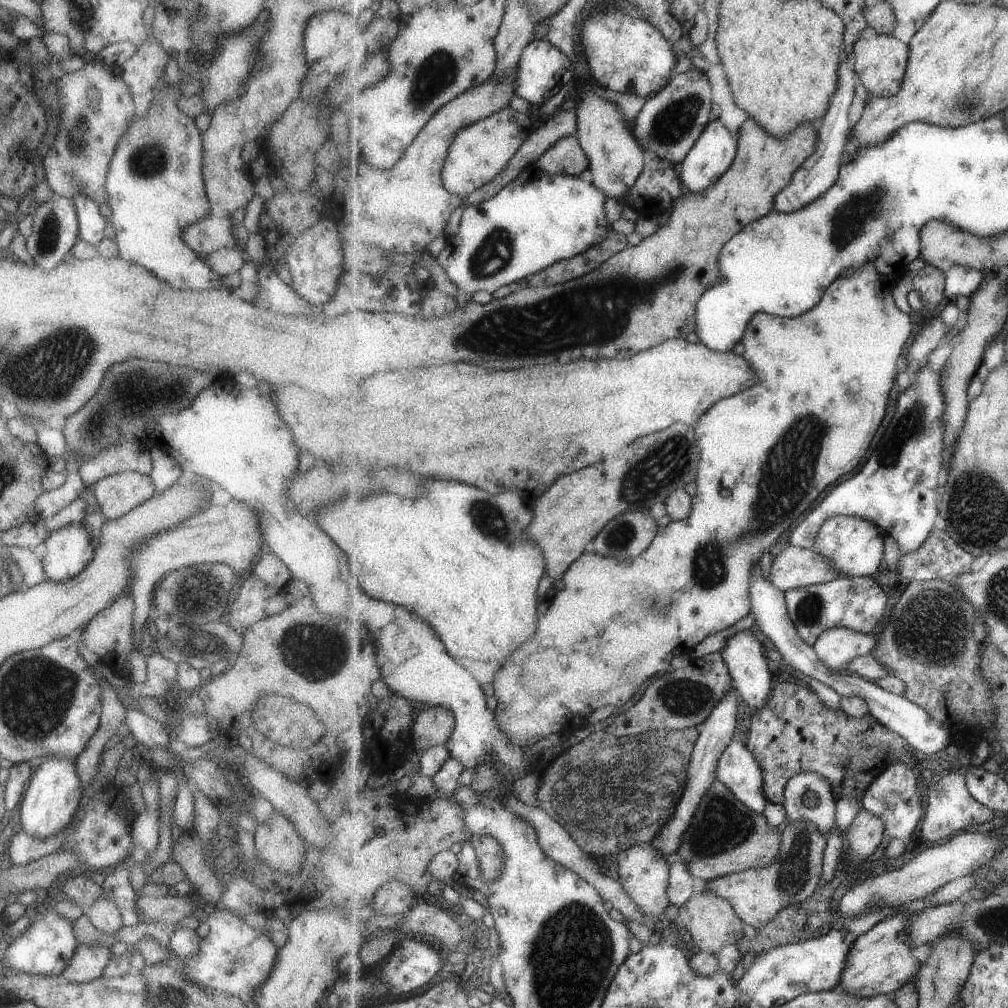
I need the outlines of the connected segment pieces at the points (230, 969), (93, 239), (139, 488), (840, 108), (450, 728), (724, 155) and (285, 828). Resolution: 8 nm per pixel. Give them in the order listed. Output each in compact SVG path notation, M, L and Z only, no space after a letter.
M219 906L204 921L210 928L208 936L202 939L197 955L183 960L187 966L187 979L192 979L203 989L236 995L248 1002L253 998L254 991L269 977L279 948L269 937L266 925L251 927L228 908Z
M78 191L70 199L74 203L79 220L78 238L98 247L104 240L104 228L107 225L106 218L100 213L99 202L82 191Z
M124 471L113 474L93 484L92 494L97 500L97 510L106 519L117 519L155 493L149 474Z
M847 56L841 64L841 85L838 94L833 95L829 113L823 118L817 153L813 154L795 174L792 184L777 196L776 211L793 213L802 210L817 198L823 197L837 184L838 179L841 177L843 162L846 159L846 146L848 146L853 134L854 124L850 121L850 110L852 110L852 104L854 104L854 98L856 98L856 86L859 82L856 57Z
M430 707L419 714L413 726L414 746L425 752L447 745L457 729L457 714L448 707Z
M720 119L712 120L705 133L694 146L693 152L682 163L681 178L687 191L703 191L714 186L737 160L739 153L739 138L726 128L726 124Z
M275 812L267 823L258 825L254 839L258 858L273 871L290 876L300 872L306 860L305 840L284 815Z

